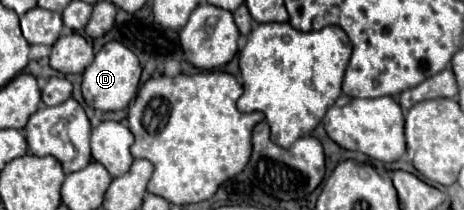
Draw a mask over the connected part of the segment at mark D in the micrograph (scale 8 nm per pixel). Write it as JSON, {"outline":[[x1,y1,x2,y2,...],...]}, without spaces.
{"outline":[[111,40,95,54,95,60,83,72,83,98,91,108,103,112,123,110,139,90,139,76,141,76,141,66,137,56,121,42]]}

